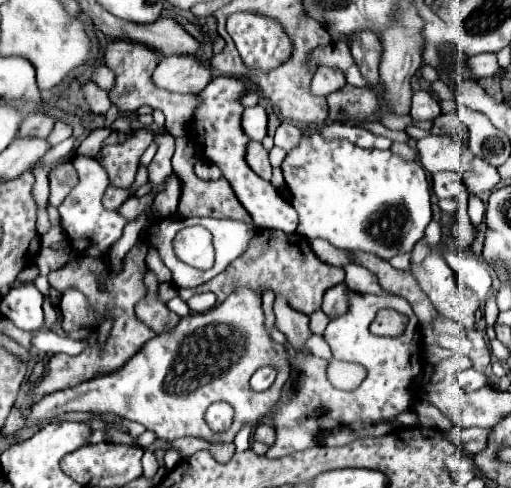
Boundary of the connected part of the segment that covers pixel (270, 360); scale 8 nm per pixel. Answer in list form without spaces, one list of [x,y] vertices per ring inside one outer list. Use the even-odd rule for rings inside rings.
[[[239,288],[209,312],[189,314],[181,318],[175,330],[151,338],[121,370],[47,394],[33,404],[27,426],[63,412],[111,412],[147,426],[169,442],[195,436],[207,442],[232,443],[245,421],[251,421],[257,428],[261,418],[273,410],[277,391],[279,402],[281,389],[291,372],[285,346],[269,338],[264,321],[261,296],[249,288]],[[261,366],[273,366],[279,374],[269,390],[253,392],[249,378]],[[167,378],[169,386],[165,386]],[[213,402],[227,402],[234,409],[234,421],[228,432],[213,434],[205,424],[203,414]]]

